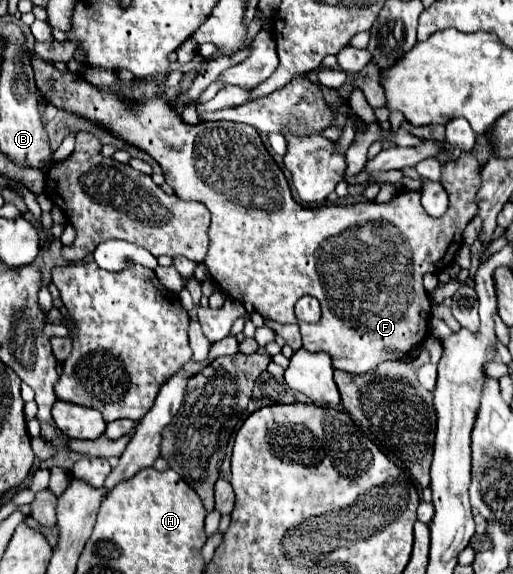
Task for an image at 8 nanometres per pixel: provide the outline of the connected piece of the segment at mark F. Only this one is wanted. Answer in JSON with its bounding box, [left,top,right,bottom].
[33,55,479,375]

